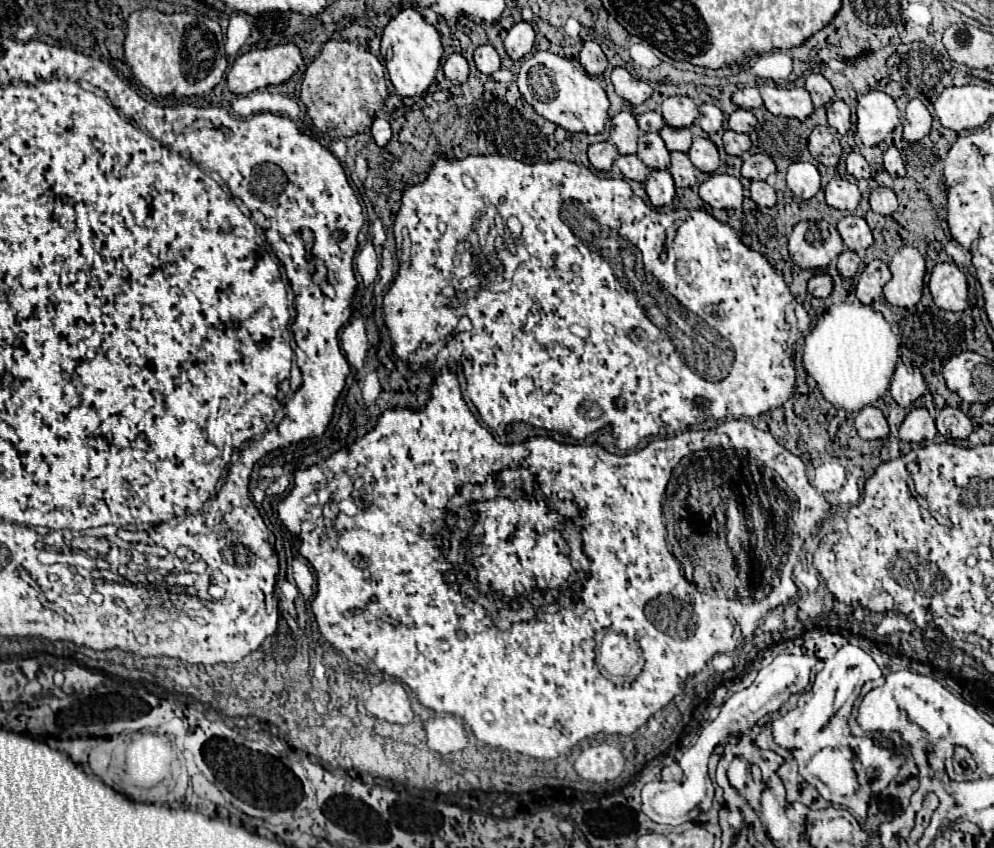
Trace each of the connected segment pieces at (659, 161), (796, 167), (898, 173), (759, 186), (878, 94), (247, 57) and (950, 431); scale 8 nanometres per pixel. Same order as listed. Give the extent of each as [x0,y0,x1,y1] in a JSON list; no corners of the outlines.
[[638,133,670,169],[786,161,820,199],[884,147,906,177],[750,181,776,207],[856,91,900,147],[228,43,302,93],[936,407,972,439]]

